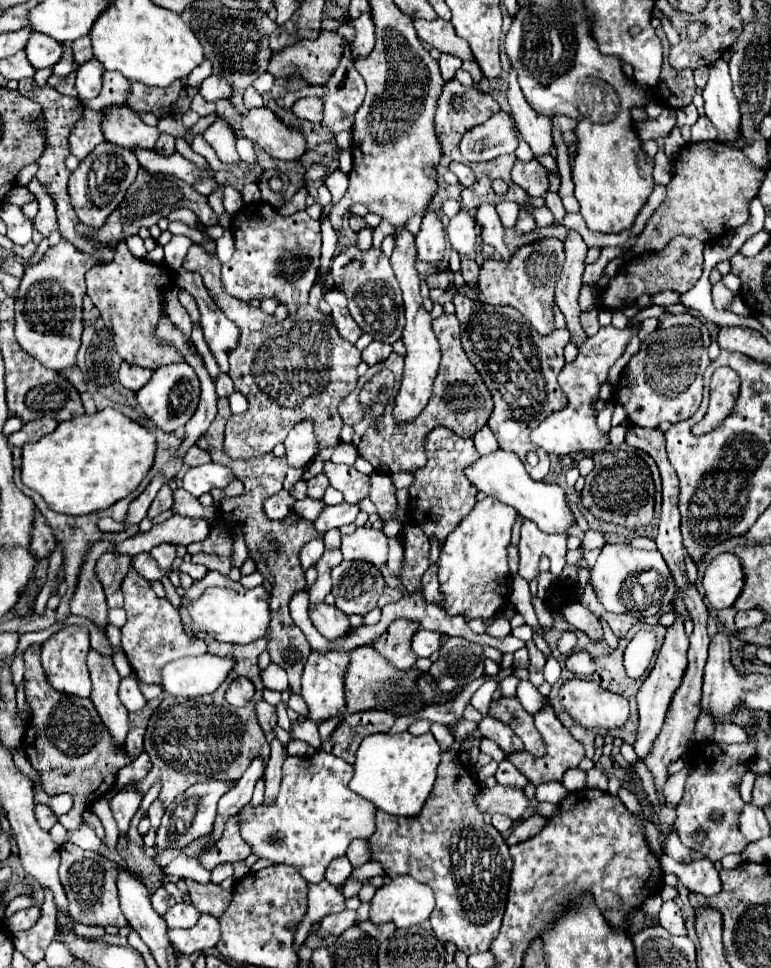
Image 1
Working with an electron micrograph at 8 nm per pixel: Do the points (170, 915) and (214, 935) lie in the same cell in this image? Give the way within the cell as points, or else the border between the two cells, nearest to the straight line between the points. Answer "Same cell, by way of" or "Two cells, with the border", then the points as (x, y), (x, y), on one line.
Two cells, with the border (167, 930), (193, 927), (198, 922), (198, 919), (200, 918), (201, 914)

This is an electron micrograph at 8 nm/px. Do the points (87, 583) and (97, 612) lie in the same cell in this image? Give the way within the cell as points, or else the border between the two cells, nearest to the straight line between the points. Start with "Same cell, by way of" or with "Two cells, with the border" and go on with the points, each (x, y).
Same cell, by way of (92, 598)

